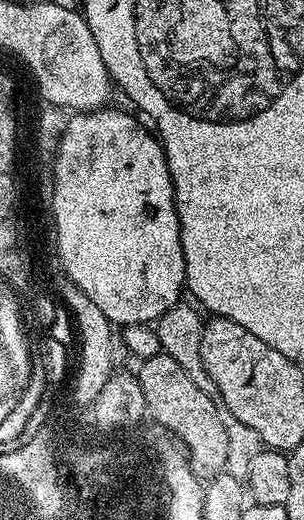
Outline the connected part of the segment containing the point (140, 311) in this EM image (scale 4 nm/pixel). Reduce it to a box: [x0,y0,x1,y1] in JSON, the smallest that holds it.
[51,108,186,326]

